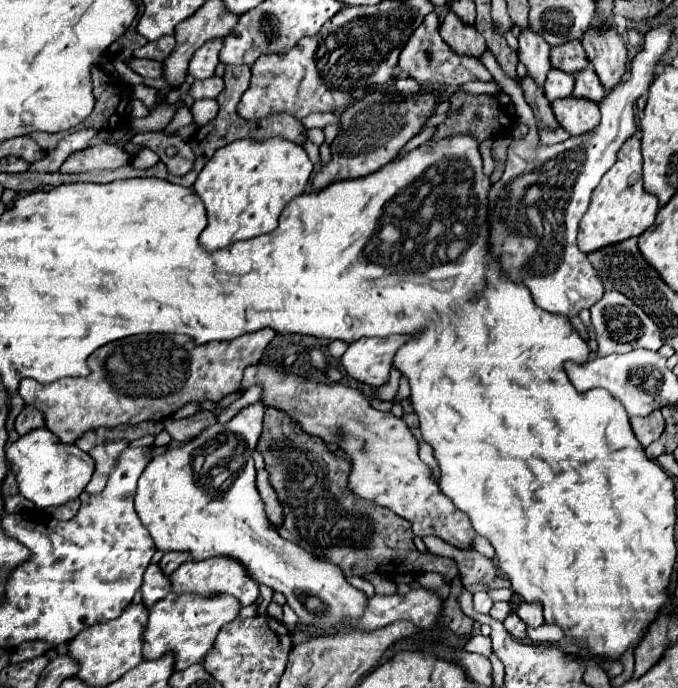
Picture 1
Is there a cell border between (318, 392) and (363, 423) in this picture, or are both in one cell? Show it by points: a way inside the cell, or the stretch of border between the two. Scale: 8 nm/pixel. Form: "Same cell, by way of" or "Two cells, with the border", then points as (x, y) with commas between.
Same cell, by way of (341, 411)

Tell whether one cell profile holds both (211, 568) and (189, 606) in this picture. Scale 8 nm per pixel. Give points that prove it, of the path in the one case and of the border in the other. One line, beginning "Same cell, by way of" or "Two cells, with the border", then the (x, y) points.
Two cells, with the border (172, 593), (178, 597), (192, 594), (197, 595), (199, 598), (229, 595), (231, 598), (236, 598), (237, 602), (240, 602), (241, 607)

